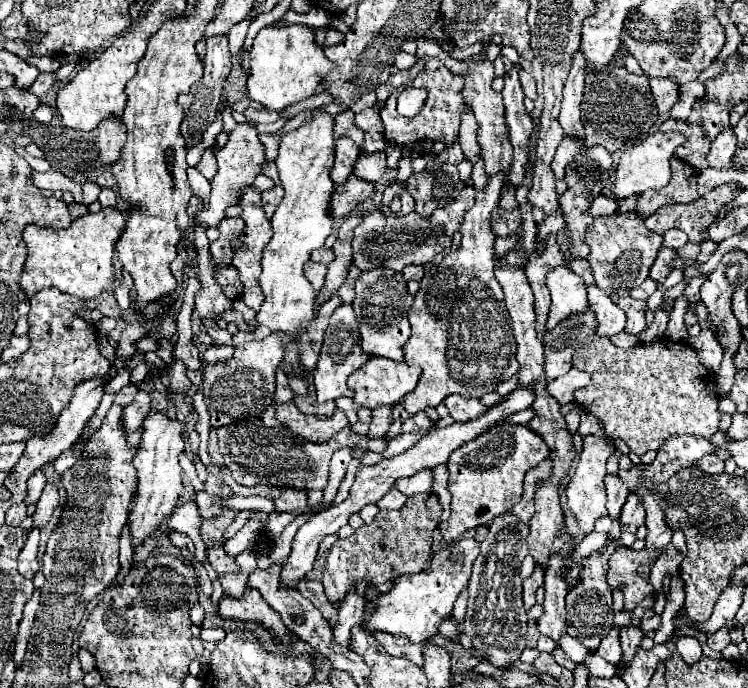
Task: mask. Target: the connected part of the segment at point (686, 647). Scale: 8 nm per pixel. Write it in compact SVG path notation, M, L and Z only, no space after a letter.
M684 636L676 642L678 646L678 654L682 656L682 660L686 664L696 664L696 660L702 658L702 646L694 636Z

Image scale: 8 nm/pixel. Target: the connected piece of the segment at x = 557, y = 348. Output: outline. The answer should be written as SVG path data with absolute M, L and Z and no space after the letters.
M592 308L584 314L570 316L568 320L560 322L544 336L544 360L546 360L546 376L558 378L566 374L572 364L572 354L576 348L588 344L594 338L596 318Z

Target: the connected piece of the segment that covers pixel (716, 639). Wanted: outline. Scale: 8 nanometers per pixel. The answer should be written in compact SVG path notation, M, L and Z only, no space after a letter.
M720 628L718 632L710 634L710 636L708 636L708 640L706 640L706 644L708 644L712 650L718 650L718 652L722 652L722 650L724 650L724 648L730 644L728 630L726 630L726 628Z

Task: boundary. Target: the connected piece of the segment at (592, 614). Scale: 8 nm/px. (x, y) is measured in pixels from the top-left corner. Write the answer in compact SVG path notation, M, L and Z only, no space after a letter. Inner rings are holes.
M604 516L596 522L598 532L606 532L610 542L604 546L604 552L592 552L586 560L584 560L584 568L582 574L578 578L578 582L570 588L568 596L566 596L566 610L568 610L568 624L566 624L566 632L576 638L578 642L582 642L590 652L598 648L600 640L604 636L608 636L608 632L612 630L614 624L614 608L612 608L612 590L608 588L608 580L606 580L606 570L608 570L608 556L612 556L612 552L616 550L616 540L620 538L620 522L612 522L610 516Z

